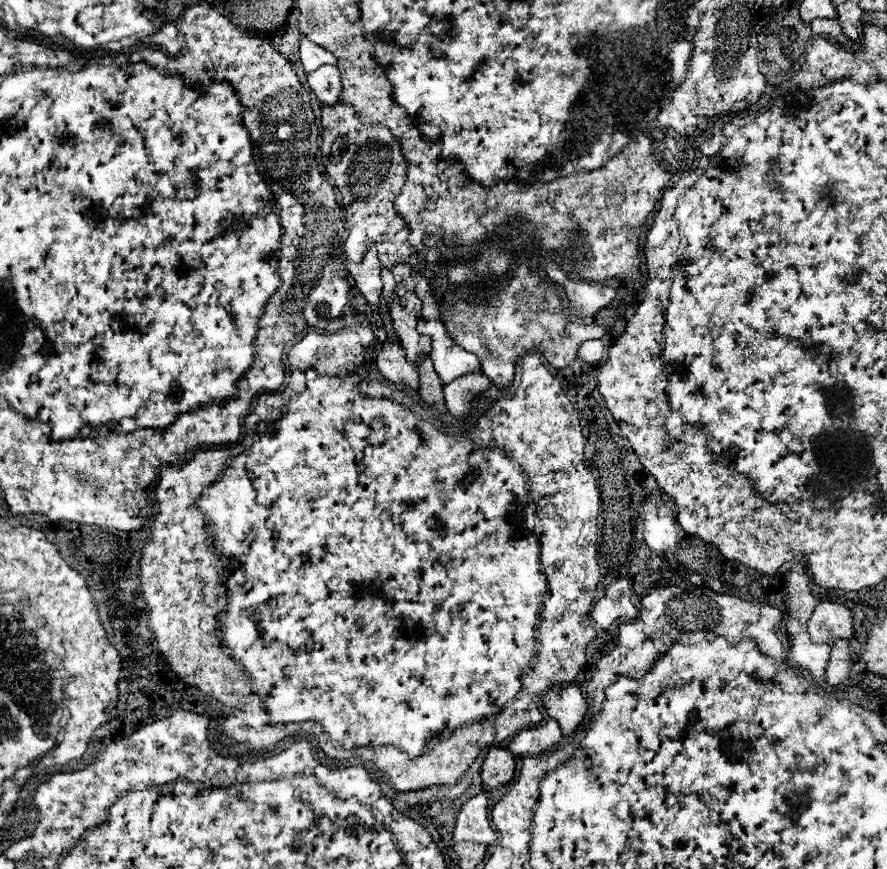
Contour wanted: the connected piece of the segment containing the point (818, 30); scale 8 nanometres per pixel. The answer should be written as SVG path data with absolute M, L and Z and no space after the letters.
M835 17L833 19L813 19L811 21L811 29L813 29L813 35L829 37L829 41L835 41L835 43L841 43L841 45L849 45L851 43L841 33L841 25L839 25L839 21Z

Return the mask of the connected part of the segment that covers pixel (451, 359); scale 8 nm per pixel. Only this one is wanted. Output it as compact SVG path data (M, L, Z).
M421 319L419 333L433 339L431 359L443 383L449 383L469 371L481 369L479 359L473 353L467 353L465 349L455 345L455 341L445 333L445 327L439 319Z

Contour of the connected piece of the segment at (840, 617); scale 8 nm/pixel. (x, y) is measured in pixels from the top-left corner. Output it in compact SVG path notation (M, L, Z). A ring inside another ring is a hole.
M823 601L815 607L807 625L813 643L833 643L837 639L853 637L853 615L847 607L831 601Z

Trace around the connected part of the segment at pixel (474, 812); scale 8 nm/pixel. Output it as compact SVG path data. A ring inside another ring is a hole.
M479 793L473 799L469 799L457 813L453 841L455 843L473 841L473 843L491 845L495 839L497 839L497 833L493 831L487 819L487 795Z

